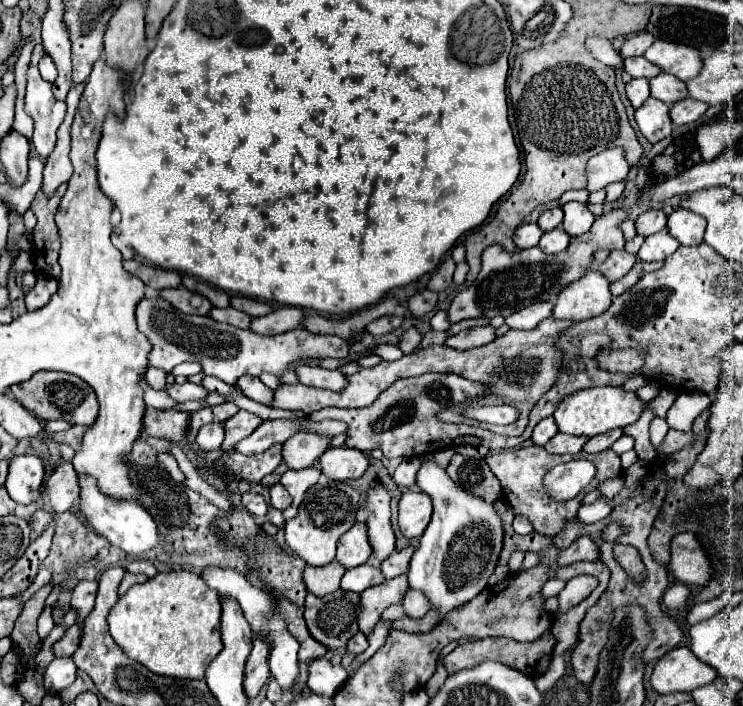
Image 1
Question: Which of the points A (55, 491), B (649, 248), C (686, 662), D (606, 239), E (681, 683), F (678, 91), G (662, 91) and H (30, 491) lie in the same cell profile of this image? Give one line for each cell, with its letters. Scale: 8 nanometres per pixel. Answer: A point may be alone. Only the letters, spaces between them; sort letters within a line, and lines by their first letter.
A
B
C E
D
F G
H

